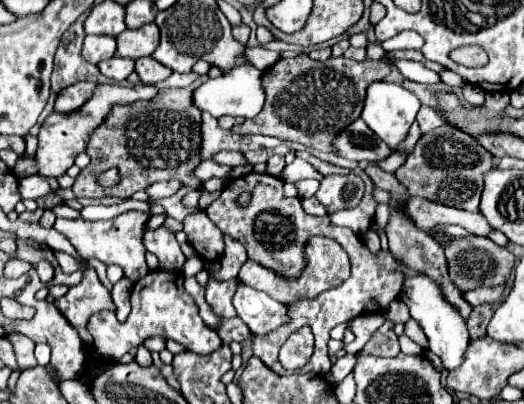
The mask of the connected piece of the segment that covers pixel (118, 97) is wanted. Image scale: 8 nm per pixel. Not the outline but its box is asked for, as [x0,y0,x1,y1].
[37,83,157,178]

